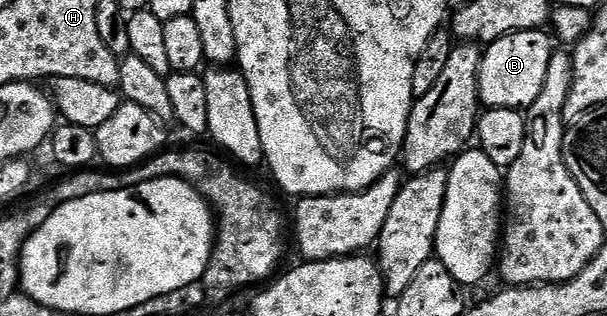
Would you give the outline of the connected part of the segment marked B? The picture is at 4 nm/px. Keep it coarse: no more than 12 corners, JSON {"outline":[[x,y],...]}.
{"outline":[[546,30],[486,44],[484,108],[537,101],[553,54]]}

